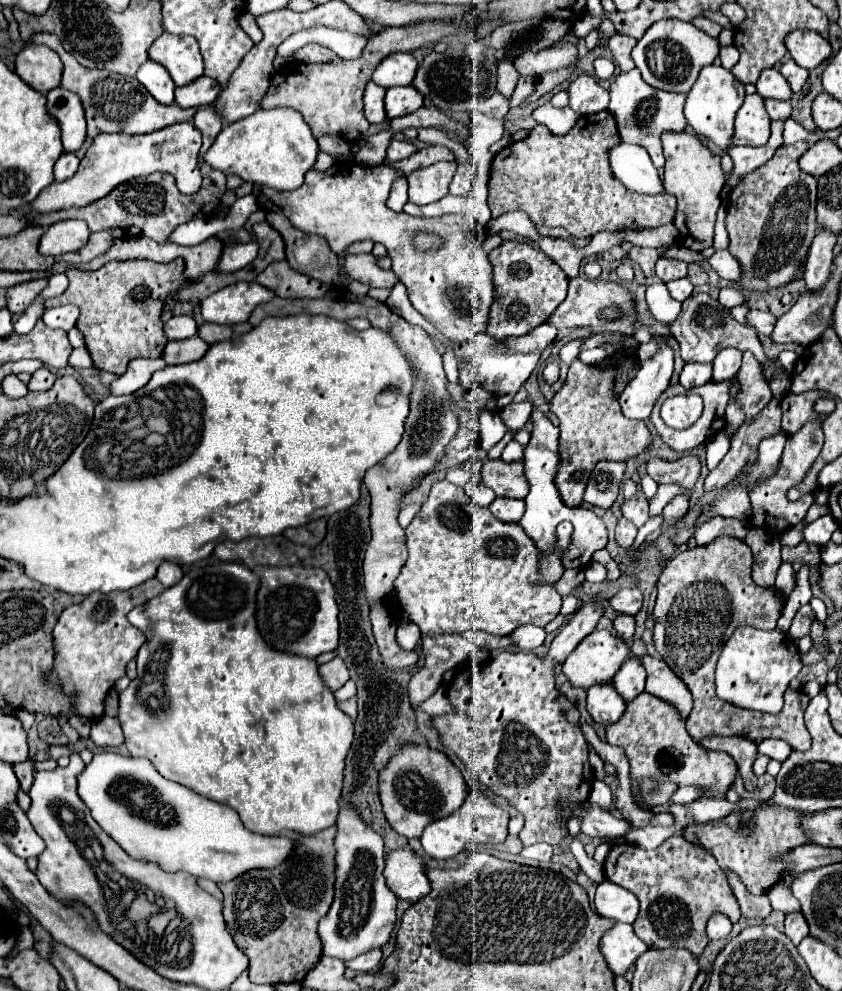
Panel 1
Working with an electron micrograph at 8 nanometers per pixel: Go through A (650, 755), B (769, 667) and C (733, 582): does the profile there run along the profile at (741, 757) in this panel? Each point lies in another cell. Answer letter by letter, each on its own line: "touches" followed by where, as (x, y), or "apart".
A: touches (724, 751)
B: apart
C: touches (718, 735)

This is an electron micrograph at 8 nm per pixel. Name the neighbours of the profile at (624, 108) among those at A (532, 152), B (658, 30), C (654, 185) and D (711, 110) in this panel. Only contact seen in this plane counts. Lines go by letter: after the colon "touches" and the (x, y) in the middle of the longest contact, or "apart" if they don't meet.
A: touches (616, 124)
B: touches (656, 87)
C: touches (645, 150)
D: touches (683, 110)

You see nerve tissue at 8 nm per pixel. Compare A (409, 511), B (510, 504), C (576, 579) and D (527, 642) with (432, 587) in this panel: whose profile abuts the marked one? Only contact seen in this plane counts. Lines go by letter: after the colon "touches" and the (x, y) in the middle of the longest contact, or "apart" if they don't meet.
A: touches (414, 516)
B: touches (501, 519)
C: touches (556, 582)
D: touches (525, 623)

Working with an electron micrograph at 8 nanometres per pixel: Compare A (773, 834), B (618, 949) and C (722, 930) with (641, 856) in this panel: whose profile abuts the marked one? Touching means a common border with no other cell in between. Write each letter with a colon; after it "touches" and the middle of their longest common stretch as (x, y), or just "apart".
A: touches (688, 840)
B: touches (639, 937)
C: touches (708, 920)

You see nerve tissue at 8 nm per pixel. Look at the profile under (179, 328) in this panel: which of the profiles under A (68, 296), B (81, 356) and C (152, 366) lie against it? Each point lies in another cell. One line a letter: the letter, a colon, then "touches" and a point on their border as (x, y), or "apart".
A: touches (164, 332)
B: apart
C: apart

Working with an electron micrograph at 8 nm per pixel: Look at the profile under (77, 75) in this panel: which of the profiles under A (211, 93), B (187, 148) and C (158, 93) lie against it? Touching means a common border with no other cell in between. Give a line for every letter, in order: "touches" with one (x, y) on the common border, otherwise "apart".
A: touches (183, 107)
B: touches (142, 133)
C: touches (150, 93)

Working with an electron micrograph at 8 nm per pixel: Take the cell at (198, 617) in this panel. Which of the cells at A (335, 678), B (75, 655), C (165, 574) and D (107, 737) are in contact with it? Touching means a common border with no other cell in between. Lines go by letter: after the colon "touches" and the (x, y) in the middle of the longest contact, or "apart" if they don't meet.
A: touches (322, 681)
B: touches (137, 627)
C: touches (177, 581)
D: touches (122, 730)

